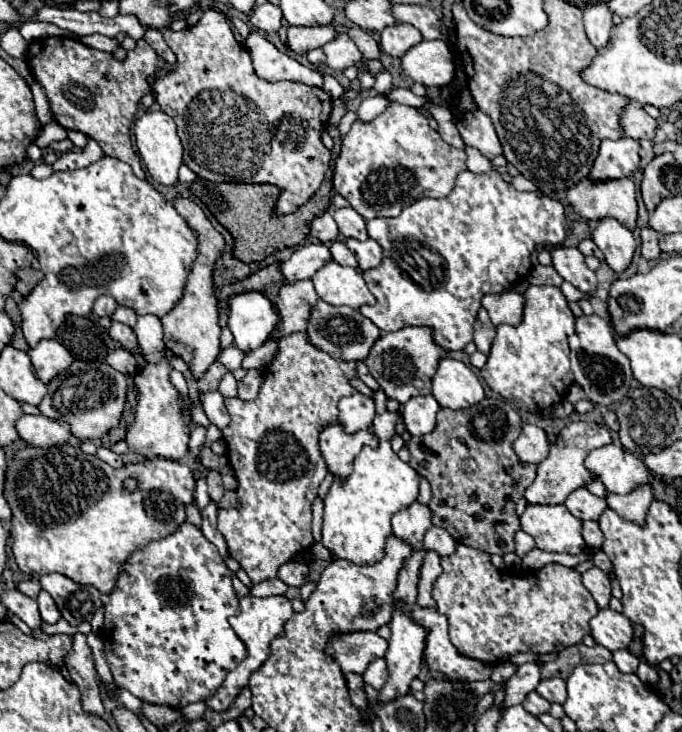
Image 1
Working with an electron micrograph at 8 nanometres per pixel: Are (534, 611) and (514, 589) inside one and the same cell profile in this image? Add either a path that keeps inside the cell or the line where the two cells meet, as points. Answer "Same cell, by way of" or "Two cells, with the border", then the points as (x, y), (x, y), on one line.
Same cell, by way of (533, 611)

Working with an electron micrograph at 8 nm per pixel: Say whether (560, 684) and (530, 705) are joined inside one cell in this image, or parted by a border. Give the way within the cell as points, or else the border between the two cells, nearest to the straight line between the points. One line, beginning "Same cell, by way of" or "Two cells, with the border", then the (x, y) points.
Two cells, with the border (536, 690), (542, 697), (544, 697), (544, 699), (546, 699), (546, 701), (549, 701), (551, 704)

